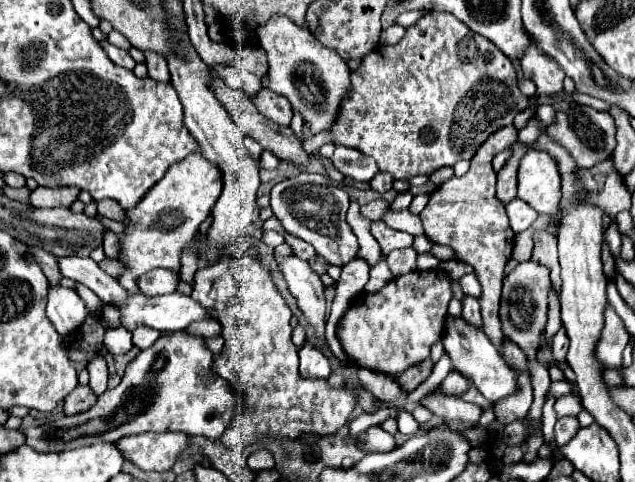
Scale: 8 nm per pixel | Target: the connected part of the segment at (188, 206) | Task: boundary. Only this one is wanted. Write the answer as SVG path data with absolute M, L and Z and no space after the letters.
M201 150L191 152L185 160L173 164L167 170L167 176L147 192L147 198L139 202L139 208L133 208L129 214L129 224L125 226L125 234L119 236L123 244L123 264L127 272L119 278L119 284L125 288L135 288L135 280L139 274L147 270L165 266L173 272L180 272L179 256L181 248L193 240L199 224L211 214L213 204L217 202L223 188L223 178L219 168L205 160Z

